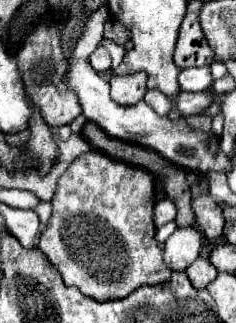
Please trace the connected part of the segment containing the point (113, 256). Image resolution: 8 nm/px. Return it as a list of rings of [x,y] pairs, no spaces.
[[[92,150],[78,156],[60,176],[52,198],[52,216],[38,248],[60,270],[64,284],[76,286],[98,302],[118,300],[140,286],[164,284],[172,276],[154,238],[152,210],[154,176]]]

